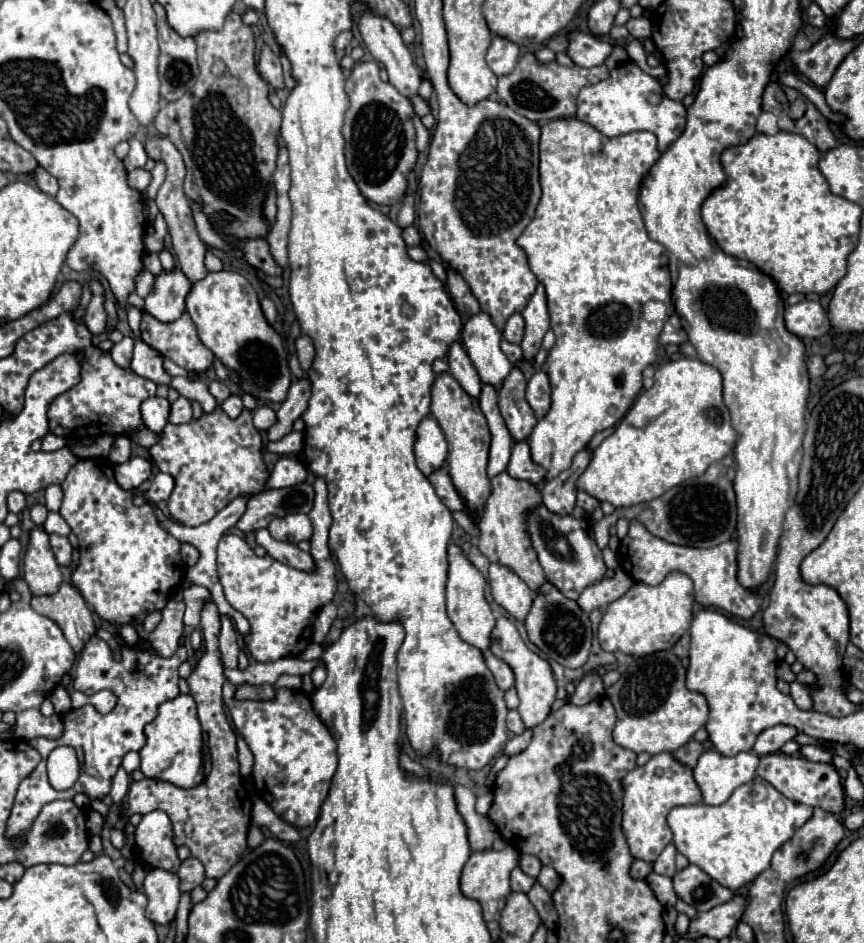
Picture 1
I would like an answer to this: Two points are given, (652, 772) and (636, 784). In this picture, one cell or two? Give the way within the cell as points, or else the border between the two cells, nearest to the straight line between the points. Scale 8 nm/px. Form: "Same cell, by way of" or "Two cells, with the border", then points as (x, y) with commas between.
Same cell, by way of (646, 782)

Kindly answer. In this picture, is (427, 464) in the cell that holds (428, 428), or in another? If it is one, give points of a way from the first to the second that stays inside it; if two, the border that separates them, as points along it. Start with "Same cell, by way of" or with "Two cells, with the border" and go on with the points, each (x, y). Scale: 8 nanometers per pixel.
Same cell, by way of (430, 447)

